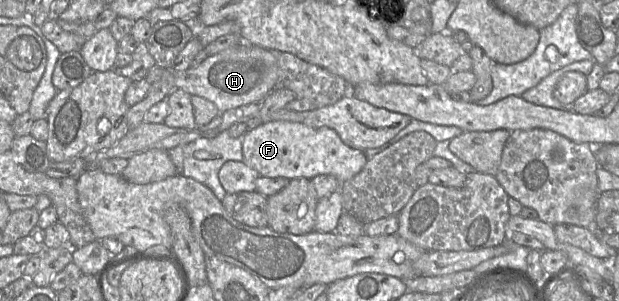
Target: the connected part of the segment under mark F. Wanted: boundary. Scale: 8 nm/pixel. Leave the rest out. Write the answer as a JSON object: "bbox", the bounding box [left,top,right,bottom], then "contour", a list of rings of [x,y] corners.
{"bbox":[243,121,368,183],"contour":[[[269,121],[248,129],[243,135],[244,163],[255,169],[261,176],[285,177],[288,179],[312,179],[319,174],[329,174],[344,183],[358,174],[368,161],[362,150],[347,146],[337,132],[329,127],[312,128],[305,124],[291,121]]]}

